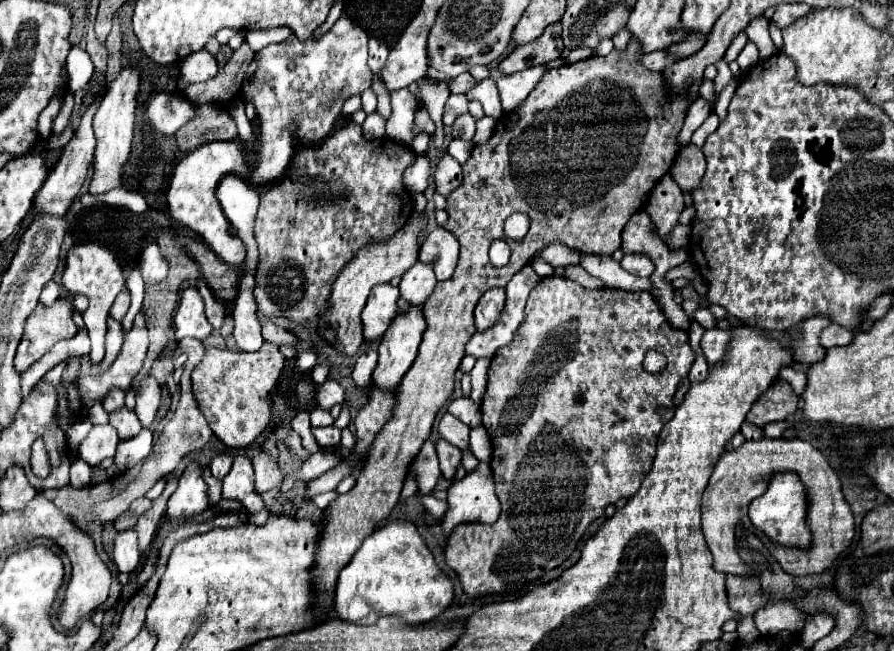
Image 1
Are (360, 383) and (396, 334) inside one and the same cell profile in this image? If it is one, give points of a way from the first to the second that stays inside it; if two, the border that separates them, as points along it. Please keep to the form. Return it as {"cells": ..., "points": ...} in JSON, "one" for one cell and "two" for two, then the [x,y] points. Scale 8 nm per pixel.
{"cells":"two","points":[[373,385],[373,371],[377,368],[378,363],[378,353],[376,352],[376,349]]}

